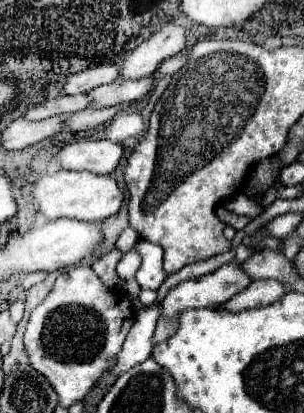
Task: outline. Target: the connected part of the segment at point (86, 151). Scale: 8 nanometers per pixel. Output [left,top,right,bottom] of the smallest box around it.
[58,140,122,174]

